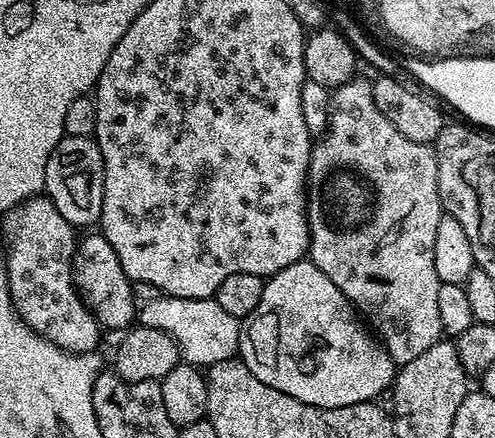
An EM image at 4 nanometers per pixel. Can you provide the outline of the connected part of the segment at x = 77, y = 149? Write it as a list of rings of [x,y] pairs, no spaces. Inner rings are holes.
[[[66,135],[54,147],[46,163],[44,193],[58,207],[58,213],[71,225],[95,226],[102,215],[104,198],[104,160],[98,143],[91,136]]]

